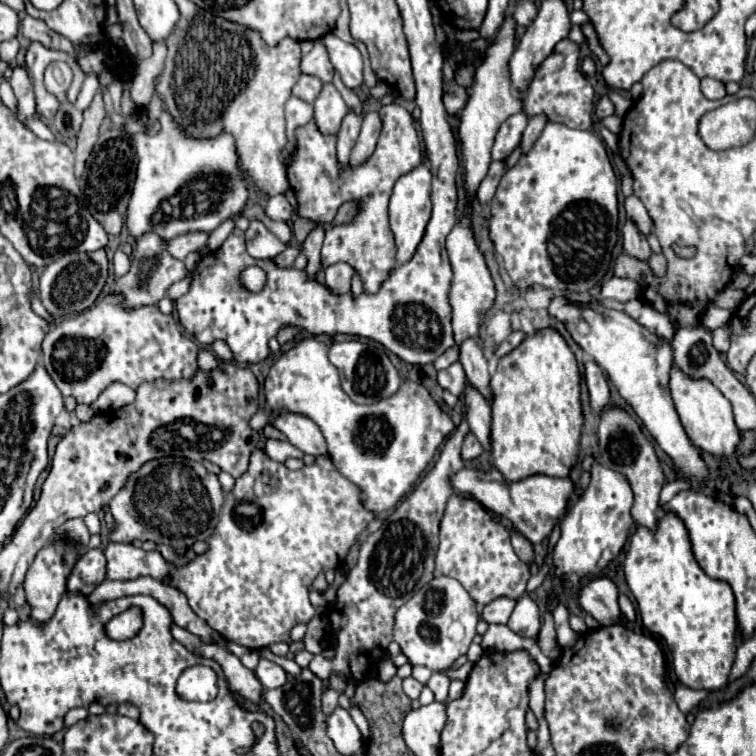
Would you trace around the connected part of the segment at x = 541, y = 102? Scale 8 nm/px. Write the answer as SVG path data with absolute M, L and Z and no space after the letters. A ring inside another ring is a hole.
M564 38L556 44L554 52L540 64L540 68L534 74L532 86L520 94L524 100L524 112L528 116L534 114L546 114L550 122L560 122L570 128L590 130L592 128L592 110L594 110L594 90L586 76L580 72L578 66L580 48L570 38Z

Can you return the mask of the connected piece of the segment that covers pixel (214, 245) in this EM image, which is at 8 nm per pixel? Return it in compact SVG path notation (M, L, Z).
M226 220L224 224L220 224L220 228L216 228L210 236L208 236L208 242L206 242L206 248L208 250L218 250L222 246L222 242L228 238L228 234L232 232L234 228L234 220Z

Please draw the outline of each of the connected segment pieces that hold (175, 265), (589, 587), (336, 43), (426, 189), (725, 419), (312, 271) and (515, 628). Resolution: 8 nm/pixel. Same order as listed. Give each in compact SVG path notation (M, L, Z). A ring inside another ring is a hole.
M146 232L144 236L140 236L140 240L136 242L136 248L134 248L134 260L132 260L132 266L128 270L128 274L120 276L116 280L116 286L114 286L114 294L122 294L124 296L124 302L120 304L124 310L134 310L134 308L140 308L140 306L148 306L148 304L158 304L164 296L166 296L166 290L182 280L184 276L188 274L186 266L182 260L176 260L172 256L168 256L166 248L164 248L164 242L152 242L150 240L150 232Z
M594 578L580 590L580 606L602 626L618 624L622 618L618 606L618 588L608 578Z
M332 32L320 38L324 44L328 58L334 70L340 74L340 80L346 88L360 88L362 86L362 54L354 44L348 44L334 36Z
M420 164L418 168L414 168L406 176L402 176L394 186L394 192L390 196L388 218L390 218L390 230L394 234L394 244L396 244L396 264L408 262L416 252L416 244L420 244L420 240L424 236L424 228L426 228L428 216L432 212L430 180L432 180L430 170L424 164Z
M676 364L670 370L668 386L670 386L672 400L674 400L674 408L680 416L680 422L682 422L688 438L692 440L692 444L714 456L732 456L740 442L740 434L738 434L736 422L734 422L732 406L722 396L722 392L706 378L700 378L700 380L690 378Z
M318 224L310 234L308 238L304 240L302 244L302 252L308 256L308 266L306 266L306 272L310 278L316 276L318 268L320 268L320 248L322 248L322 242L324 242L324 228Z
M524 594L518 602L516 608L508 620L508 628L516 634L526 634L526 636L536 636L540 630L542 622L540 622L540 608L536 606L536 602Z

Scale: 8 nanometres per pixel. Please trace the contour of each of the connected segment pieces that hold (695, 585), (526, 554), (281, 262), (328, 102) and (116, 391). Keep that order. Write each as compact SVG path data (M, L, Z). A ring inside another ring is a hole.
M666 514L654 534L638 526L630 538L624 574L638 602L643 626L670 644L678 680L692 690L720 690L726 686L736 642L740 640L734 592L728 582L706 576L696 564L684 524L676 516Z
M510 530L510 542L512 542L512 548L514 548L514 552L518 554L518 558L520 560L524 560L524 562L530 562L532 558L534 558L534 552L532 552L532 544L520 534L520 532L516 532L516 530Z
M286 246L286 250L284 250L282 254L278 254L278 256L274 258L274 262L276 262L280 268L290 268L290 266L294 264L294 260L296 260L298 254L300 254L300 250L298 250L296 246Z
M326 84L320 96L314 100L314 122L322 134L338 134L342 118L348 114L348 106L332 84Z
M114 382L110 384L94 402L92 408L94 412L106 412L106 410L118 410L124 404L130 404L136 398L136 392L132 388L128 388L126 384Z

